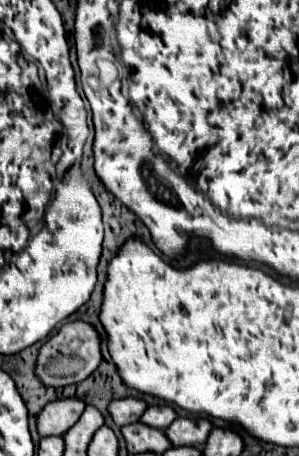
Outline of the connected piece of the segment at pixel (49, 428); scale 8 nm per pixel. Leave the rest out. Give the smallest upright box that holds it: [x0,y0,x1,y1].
[36,397,84,437]

